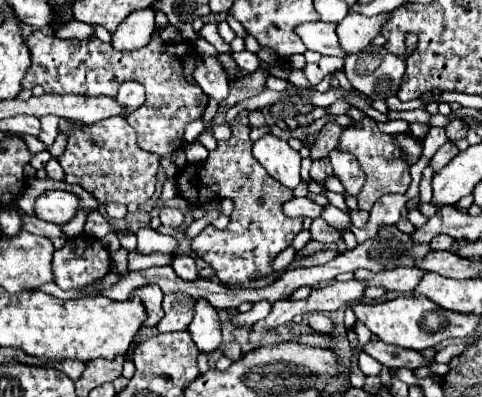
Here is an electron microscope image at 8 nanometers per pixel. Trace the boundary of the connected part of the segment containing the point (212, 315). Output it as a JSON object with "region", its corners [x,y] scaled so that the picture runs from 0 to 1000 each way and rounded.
{"region":[[[409,758],[405,768],[405,798],[392,819],[392,839],[400,849],[405,874],[413,889],[442,889],[459,874],[463,844],[459,844],[459,809],[450,783],[429,768],[429,758]]]}

